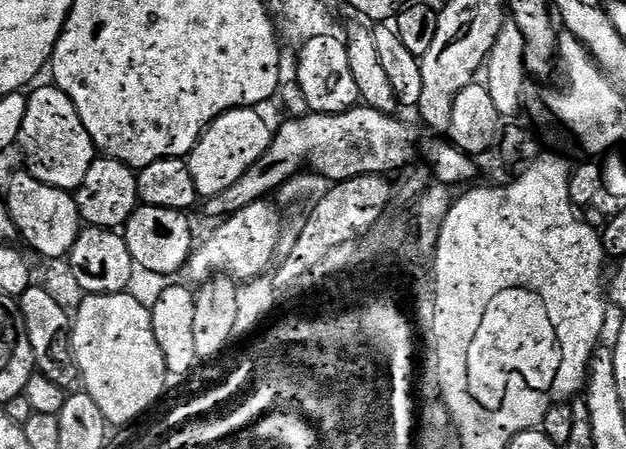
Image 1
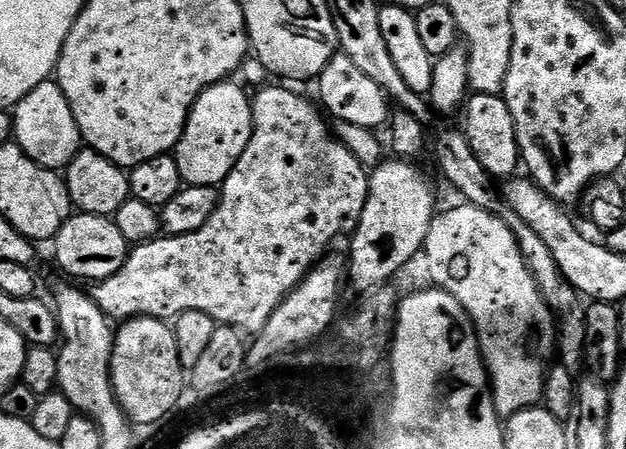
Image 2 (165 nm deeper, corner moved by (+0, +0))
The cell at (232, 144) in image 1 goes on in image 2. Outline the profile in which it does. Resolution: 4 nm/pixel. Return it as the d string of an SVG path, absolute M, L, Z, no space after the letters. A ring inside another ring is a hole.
M236 82L215 84L207 88L188 115L188 125L174 149L180 179L185 185L197 184L207 188L223 185L250 142L252 101L249 93L244 93L238 85L232 83Z

